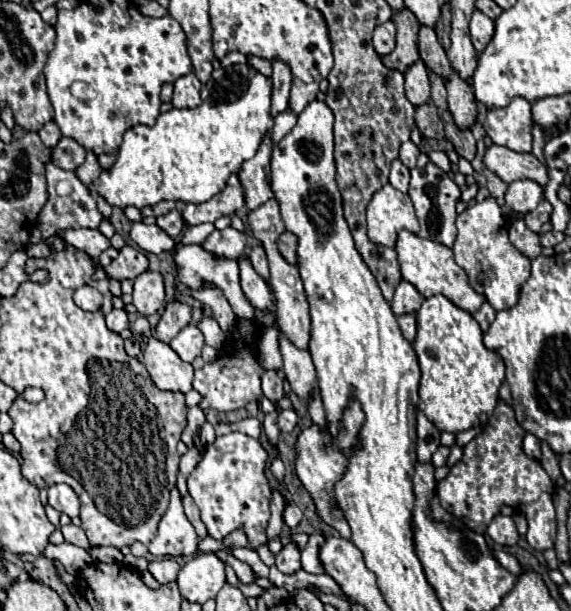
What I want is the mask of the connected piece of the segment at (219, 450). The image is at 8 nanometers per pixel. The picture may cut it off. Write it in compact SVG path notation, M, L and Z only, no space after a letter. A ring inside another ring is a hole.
M238 431L216 437L216 441L206 447L204 459L188 477L188 491L200 507L202 521L208 527L210 537L222 541L226 533L242 529L246 533L248 547L254 551L268 541L266 525L270 519L270 485L264 475L266 463L268 453L262 443Z

